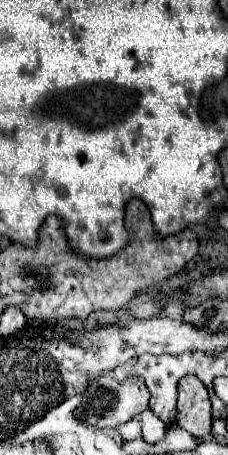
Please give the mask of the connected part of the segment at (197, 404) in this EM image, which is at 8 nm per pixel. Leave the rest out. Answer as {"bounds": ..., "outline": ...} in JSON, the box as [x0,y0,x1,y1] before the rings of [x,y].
{"bounds":[176,376,212,438],"outline":[[[184,376],[178,382],[176,424],[196,438],[212,436],[208,390],[196,380],[196,376]]]}

